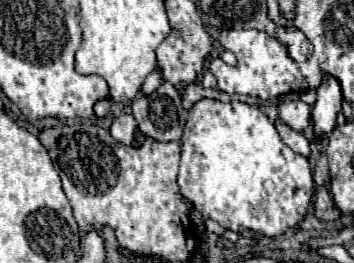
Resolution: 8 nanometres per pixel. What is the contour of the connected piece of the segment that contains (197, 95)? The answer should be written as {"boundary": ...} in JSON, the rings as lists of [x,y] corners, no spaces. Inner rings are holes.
{"boundary":[[[191,83],[191,85],[187,85],[187,87],[185,87],[185,95],[183,95],[183,107],[189,111],[189,109],[191,109],[191,107],[193,107],[193,105],[199,101],[199,99],[205,99],[205,97],[211,97],[211,99],[219,99],[219,101],[224,103],[230,102],[233,99],[239,99],[240,101],[249,105],[262,104],[260,99],[254,99],[254,97],[227,95],[227,93],[219,91],[219,89],[205,88],[201,87],[199,83]]]}

